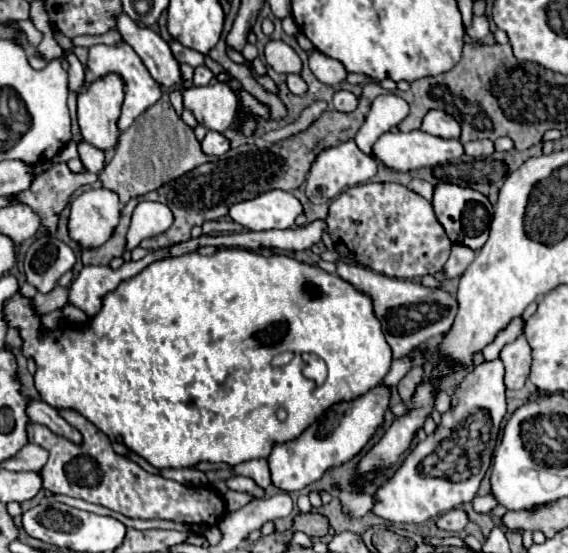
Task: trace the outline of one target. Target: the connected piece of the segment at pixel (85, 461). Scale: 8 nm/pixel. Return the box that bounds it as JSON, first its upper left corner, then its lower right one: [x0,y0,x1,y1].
[29,410,225,526]

